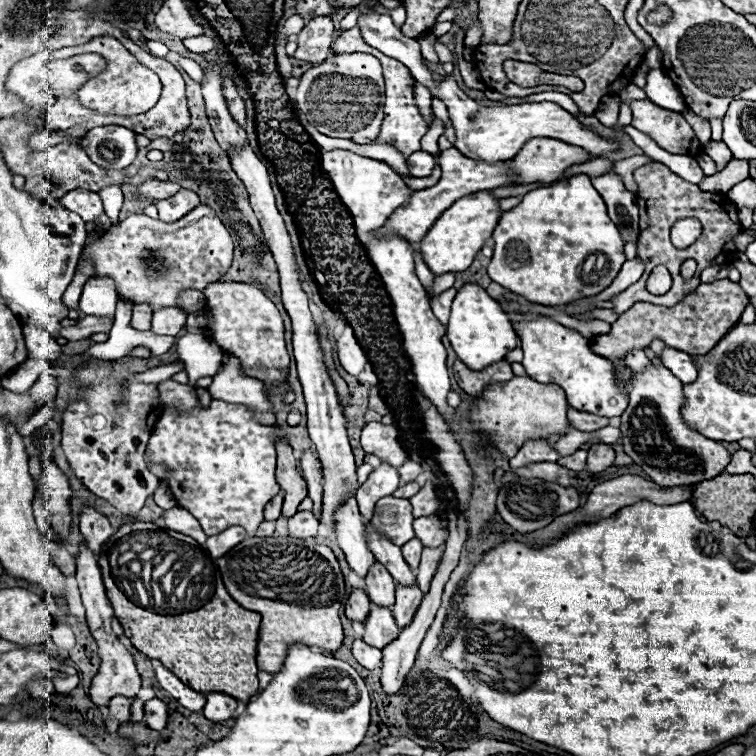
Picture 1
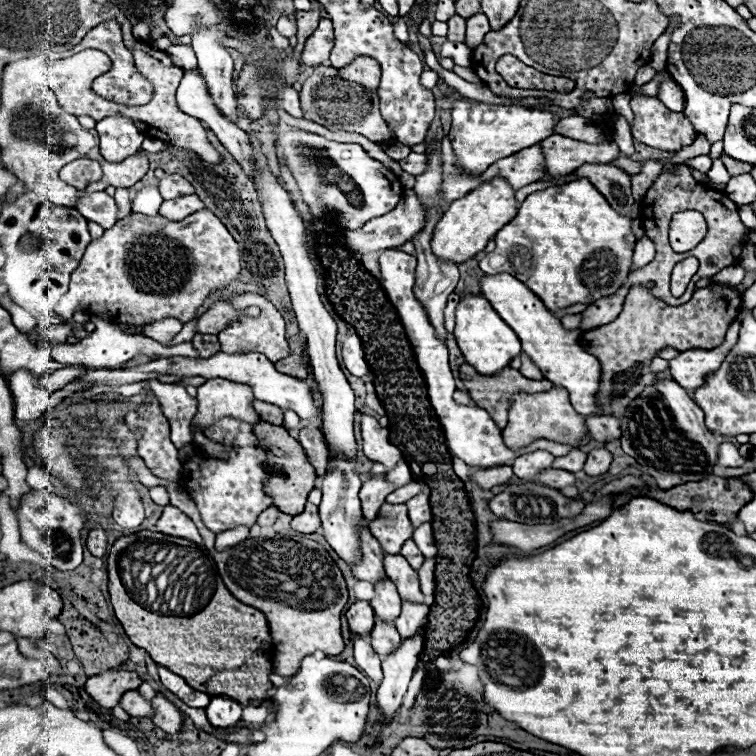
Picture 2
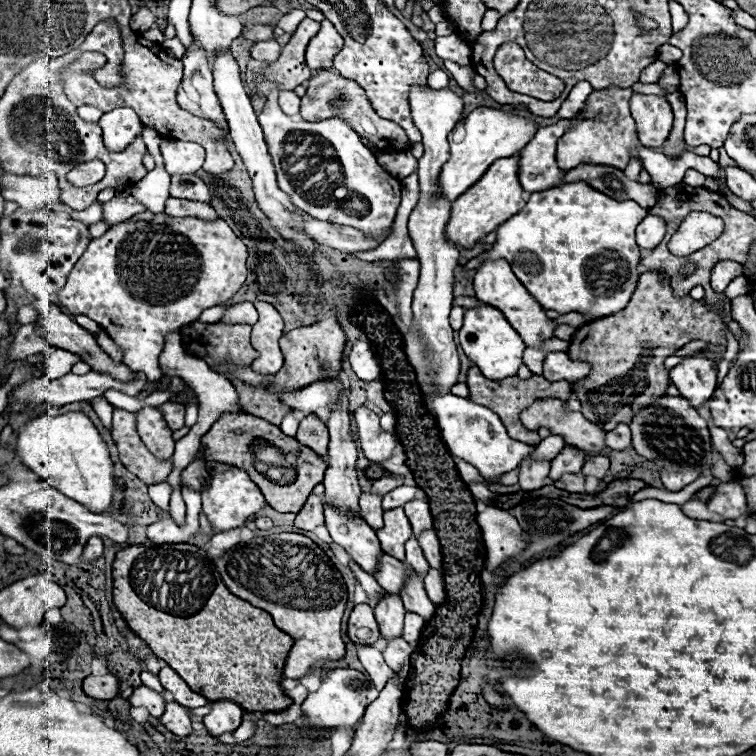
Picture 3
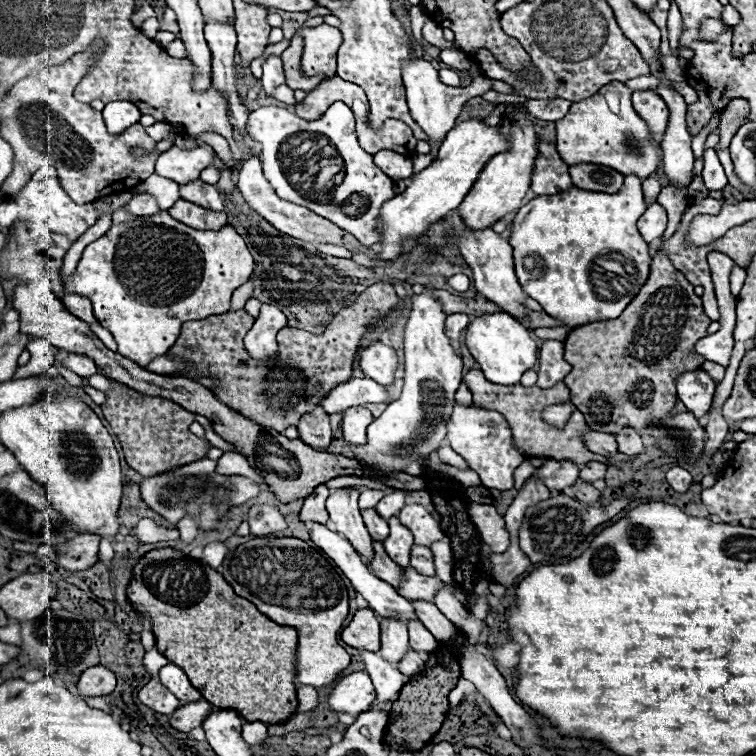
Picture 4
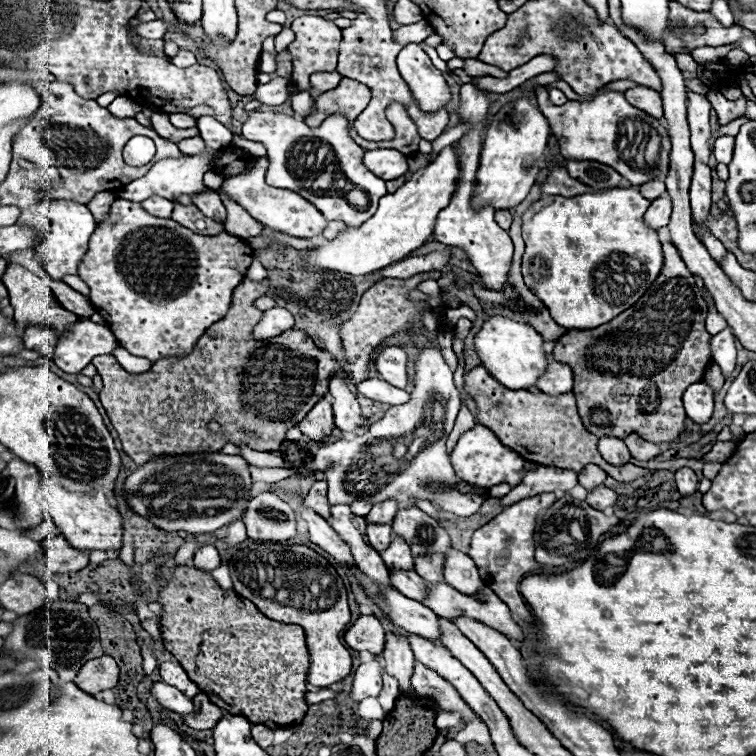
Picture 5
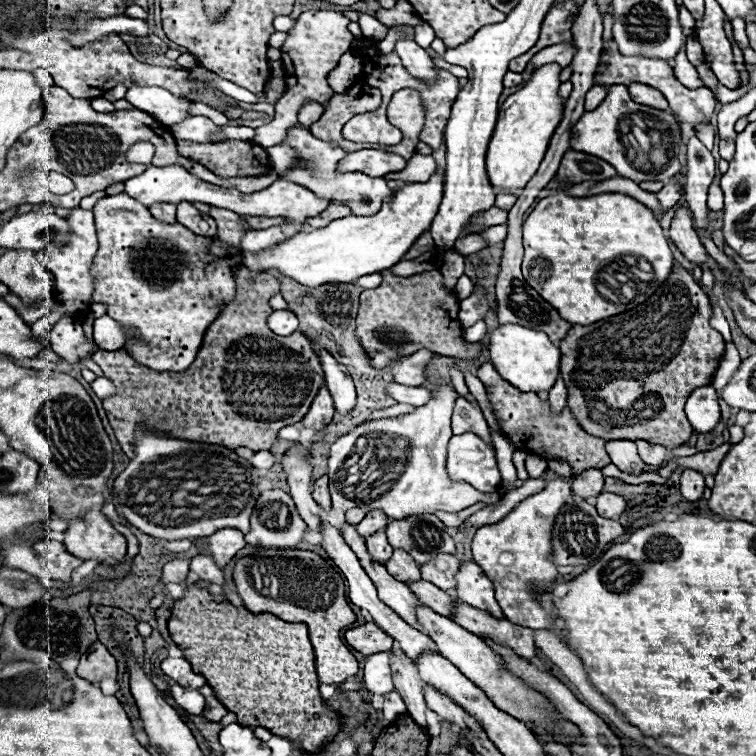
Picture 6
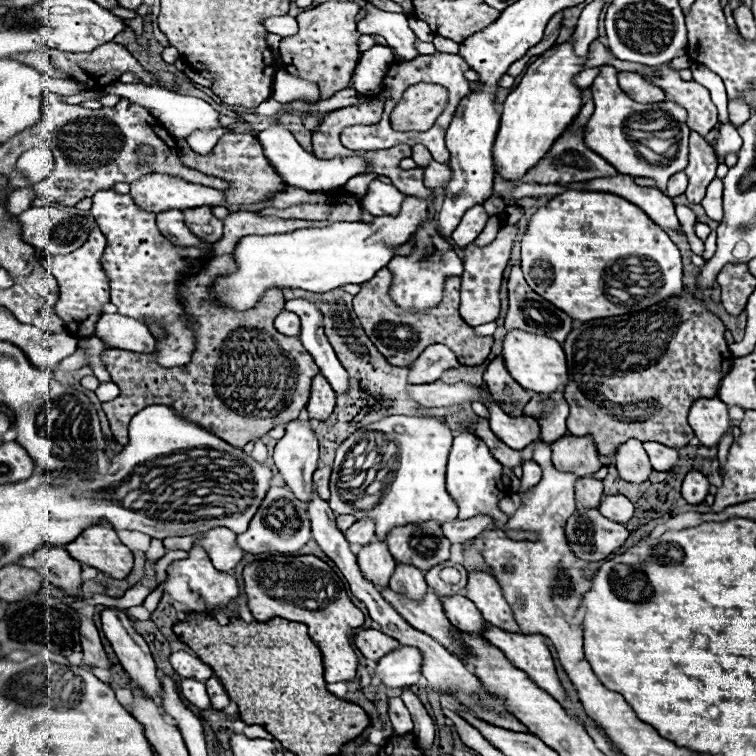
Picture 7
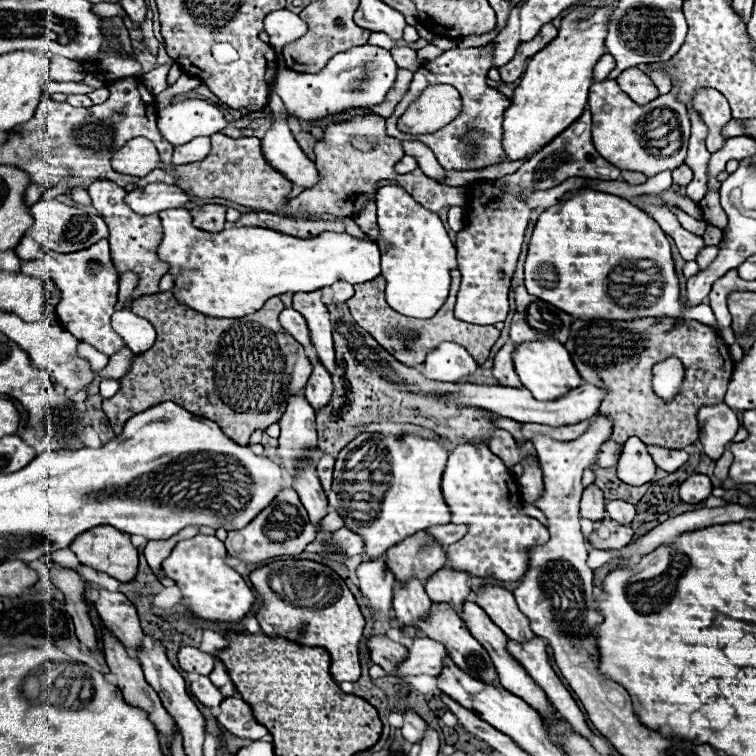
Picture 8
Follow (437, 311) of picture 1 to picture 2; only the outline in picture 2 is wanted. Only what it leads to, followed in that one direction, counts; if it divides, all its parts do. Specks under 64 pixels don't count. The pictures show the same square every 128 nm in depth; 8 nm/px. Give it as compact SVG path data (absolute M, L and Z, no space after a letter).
M452 294L452 296L450 296L448 306L444 308L444 326L446 326L446 330L448 330L448 332L452 332L452 330L454 330L454 324L456 324L456 316L454 316L454 312L456 312L458 302L460 302L460 298L458 298L456 294Z

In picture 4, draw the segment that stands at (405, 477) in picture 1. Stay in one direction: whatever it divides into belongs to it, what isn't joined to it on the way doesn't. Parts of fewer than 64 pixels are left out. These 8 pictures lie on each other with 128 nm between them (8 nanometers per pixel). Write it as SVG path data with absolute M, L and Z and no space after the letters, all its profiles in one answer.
M364 490L358 498L358 504L360 504L360 510L368 510L368 508L374 508L376 502L384 496L386 492L382 490Z

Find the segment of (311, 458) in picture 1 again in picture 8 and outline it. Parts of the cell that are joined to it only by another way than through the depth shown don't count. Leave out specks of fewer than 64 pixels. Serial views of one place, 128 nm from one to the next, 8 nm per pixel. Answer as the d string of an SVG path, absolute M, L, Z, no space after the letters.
M312 358L312 366L314 370L308 384L304 386L304 394L308 402L312 402L314 410L320 410L332 398L332 380L330 380L330 372L320 364L318 358Z

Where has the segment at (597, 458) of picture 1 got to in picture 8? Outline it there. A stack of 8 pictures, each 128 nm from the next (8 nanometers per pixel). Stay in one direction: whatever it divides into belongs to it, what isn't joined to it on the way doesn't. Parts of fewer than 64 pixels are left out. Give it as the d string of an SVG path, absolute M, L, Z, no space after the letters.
M590 484L588 488L584 488L582 502L580 502L580 514L582 514L582 518L598 522L600 518L606 518L604 510L606 510L606 500L604 500L602 490L598 486L594 486L594 484Z

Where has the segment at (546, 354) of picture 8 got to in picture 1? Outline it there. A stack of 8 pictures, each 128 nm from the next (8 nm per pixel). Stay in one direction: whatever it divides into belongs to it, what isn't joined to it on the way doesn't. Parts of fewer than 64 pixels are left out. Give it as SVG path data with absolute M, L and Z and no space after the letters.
M466 284L458 290L458 294L452 302L452 314L450 314L446 336L448 336L454 352L458 354L458 358L470 370L484 370L484 368L504 360L506 354L512 352L518 342L512 322L508 320L508 314L478 284Z

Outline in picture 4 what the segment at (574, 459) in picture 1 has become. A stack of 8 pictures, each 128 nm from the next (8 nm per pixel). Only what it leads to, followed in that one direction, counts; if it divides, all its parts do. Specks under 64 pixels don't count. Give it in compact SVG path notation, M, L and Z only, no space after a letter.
M548 460L538 468L536 478L540 478L540 482L544 482L552 492L562 492L564 488L572 486L572 482L578 480L578 472L580 468L574 462Z

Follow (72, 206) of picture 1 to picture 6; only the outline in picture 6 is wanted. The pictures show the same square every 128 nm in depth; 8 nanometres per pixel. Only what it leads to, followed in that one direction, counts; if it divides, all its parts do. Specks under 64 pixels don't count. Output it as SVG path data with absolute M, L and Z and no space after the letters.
M156 204L156 206L150 206L150 212L156 220L160 220L164 224L176 224L176 206Z

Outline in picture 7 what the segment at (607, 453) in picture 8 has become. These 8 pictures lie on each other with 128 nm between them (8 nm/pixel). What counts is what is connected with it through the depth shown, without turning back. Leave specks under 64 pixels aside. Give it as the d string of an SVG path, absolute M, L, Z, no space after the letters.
M564 436L562 440L556 440L550 448L552 462L558 470L568 470L576 476L588 476L602 468L596 444L590 436Z

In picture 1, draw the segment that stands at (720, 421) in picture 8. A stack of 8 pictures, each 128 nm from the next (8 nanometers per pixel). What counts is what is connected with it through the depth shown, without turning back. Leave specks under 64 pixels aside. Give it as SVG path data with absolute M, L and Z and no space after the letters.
M666 348L660 356L662 364L678 378L682 380L682 384L690 384L698 378L698 366L694 364L692 356L674 348Z

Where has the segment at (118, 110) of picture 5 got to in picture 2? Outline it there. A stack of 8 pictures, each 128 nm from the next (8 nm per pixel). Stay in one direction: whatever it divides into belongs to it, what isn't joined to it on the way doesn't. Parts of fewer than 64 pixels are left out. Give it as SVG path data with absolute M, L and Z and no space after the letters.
M122 114L98 120L96 132L100 136L100 154L108 162L120 162L122 158L132 156L144 140L144 134L136 124Z

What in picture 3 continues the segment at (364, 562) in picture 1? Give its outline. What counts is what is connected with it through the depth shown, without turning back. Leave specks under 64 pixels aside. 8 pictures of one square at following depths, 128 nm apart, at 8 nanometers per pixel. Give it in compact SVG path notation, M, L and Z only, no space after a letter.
M384 554L380 558L380 570L374 574L374 578L380 582L380 586L384 586L386 592L400 594L408 580L408 572L410 572L410 568L404 562Z

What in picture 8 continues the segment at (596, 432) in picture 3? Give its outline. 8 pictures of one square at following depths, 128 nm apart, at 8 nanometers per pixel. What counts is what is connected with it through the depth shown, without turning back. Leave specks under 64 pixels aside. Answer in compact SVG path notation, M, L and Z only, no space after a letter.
M632 436L624 444L624 452L618 460L618 478L630 486L642 486L654 480L656 464L646 450L646 444Z

